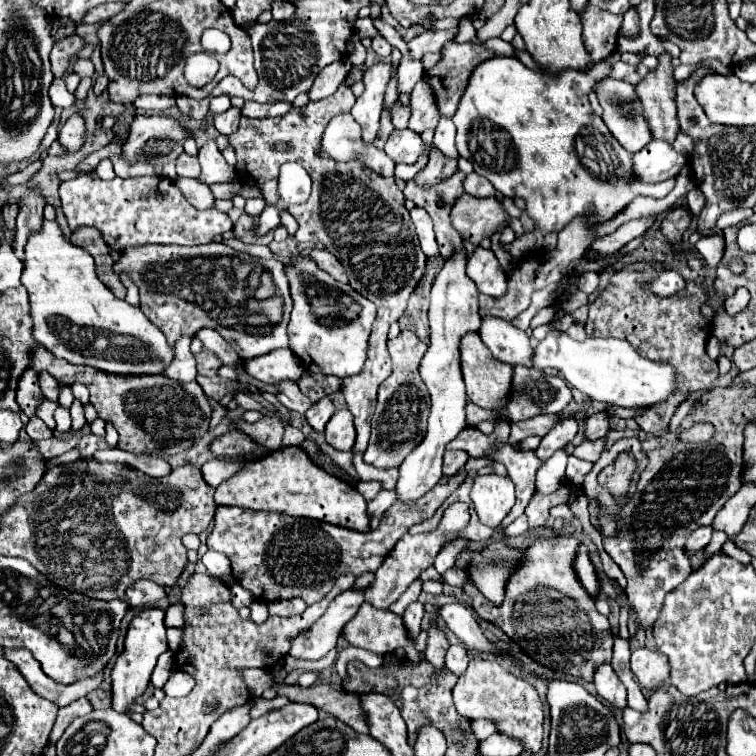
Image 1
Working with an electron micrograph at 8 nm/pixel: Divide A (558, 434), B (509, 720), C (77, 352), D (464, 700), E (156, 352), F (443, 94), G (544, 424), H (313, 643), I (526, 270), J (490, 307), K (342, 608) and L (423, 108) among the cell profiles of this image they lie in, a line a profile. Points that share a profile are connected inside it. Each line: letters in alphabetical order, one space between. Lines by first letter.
A
B D
C E
F
G
H K
I J
L

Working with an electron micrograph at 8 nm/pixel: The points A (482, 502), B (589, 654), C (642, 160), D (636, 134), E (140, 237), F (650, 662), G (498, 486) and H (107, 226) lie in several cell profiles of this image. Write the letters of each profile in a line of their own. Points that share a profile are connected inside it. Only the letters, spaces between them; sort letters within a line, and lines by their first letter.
A G
B
C
D
E H
F

